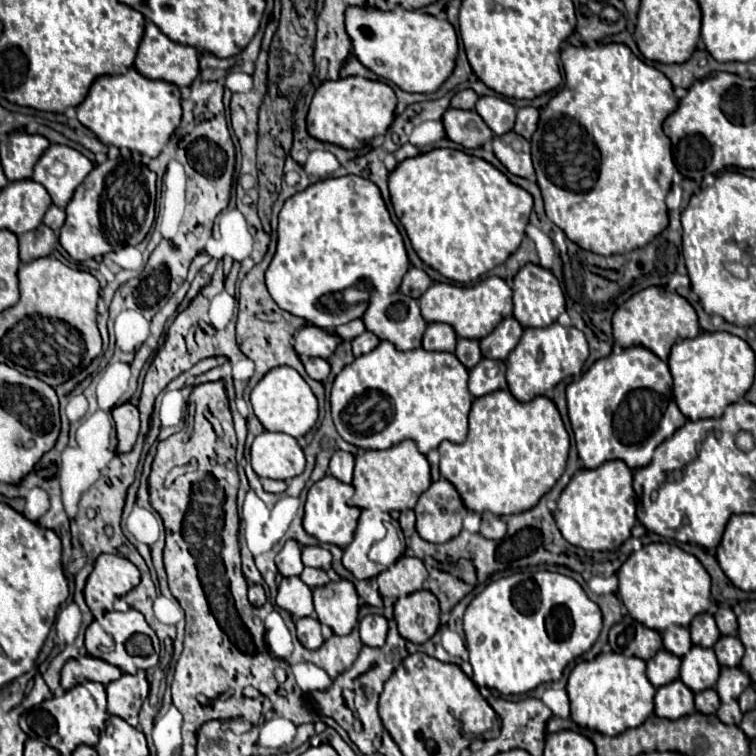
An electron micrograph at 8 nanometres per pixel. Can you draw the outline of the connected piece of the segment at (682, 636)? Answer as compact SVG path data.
M668 627L662 633L662 639L664 639L664 649L674 653L676 657L684 657L692 647L690 631L686 627Z

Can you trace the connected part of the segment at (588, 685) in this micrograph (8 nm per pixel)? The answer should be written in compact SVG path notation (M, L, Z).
M610 651L596 655L592 661L582 661L572 669L566 691L570 697L572 721L604 735L618 735L638 727L654 713L656 687L646 677L646 661L638 657Z

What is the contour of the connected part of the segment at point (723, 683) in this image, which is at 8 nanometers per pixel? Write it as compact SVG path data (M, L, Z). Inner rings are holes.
M722 667L720 679L716 683L716 691L722 701L738 699L738 695L750 685L750 677L740 667Z

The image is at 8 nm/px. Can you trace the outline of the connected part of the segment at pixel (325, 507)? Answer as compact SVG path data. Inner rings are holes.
M324 475L308 491L306 511L304 511L304 529L310 535L314 535L320 543L334 543L338 547L346 547L354 537L354 529L360 517L360 509L350 505L352 495L354 495L352 485L338 481L334 475Z

